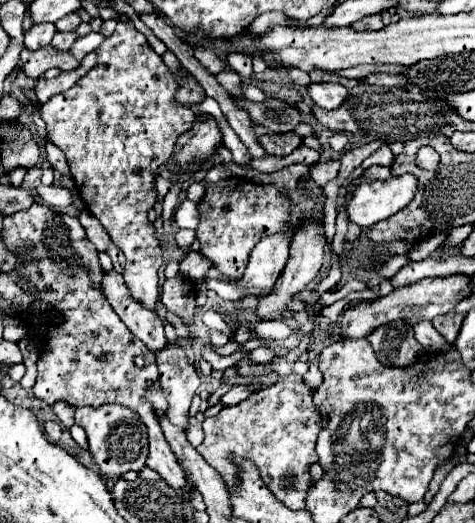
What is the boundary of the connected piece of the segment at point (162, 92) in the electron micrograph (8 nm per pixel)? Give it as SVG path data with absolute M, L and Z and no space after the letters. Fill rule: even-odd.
M119 21L113 35L107 37L97 49L97 63L87 71L71 89L53 95L43 107L41 117L47 123L51 141L67 155L75 189L85 201L91 215L95 215L107 229L111 241L125 253L127 265L123 271L125 285L145 307L155 309L159 301L157 271L163 263L161 241L155 235L155 227L149 221L149 211L157 201L155 171L169 163L175 151L177 137L193 127L195 113L189 107L175 103L177 83L161 61L161 57L147 43L147 37L139 33L131 21Z

